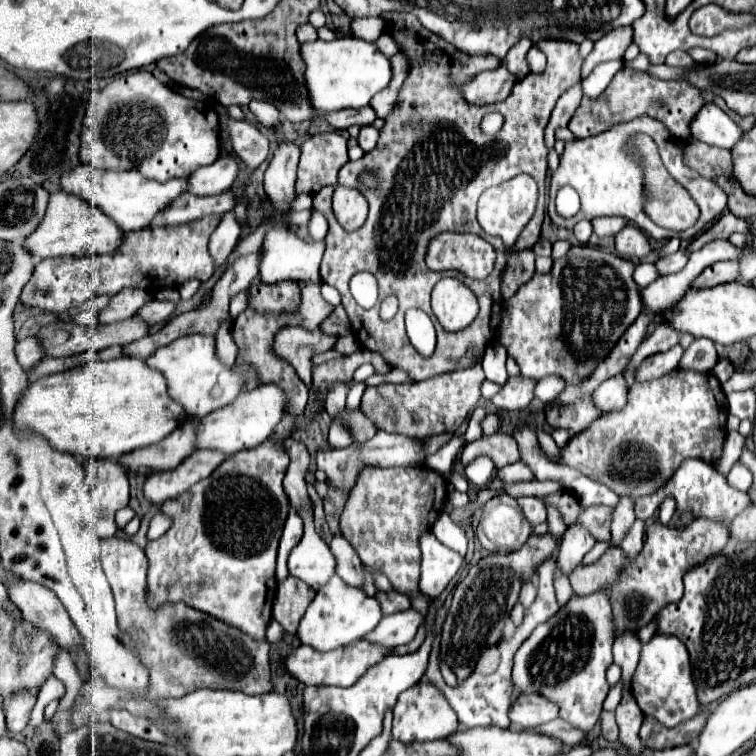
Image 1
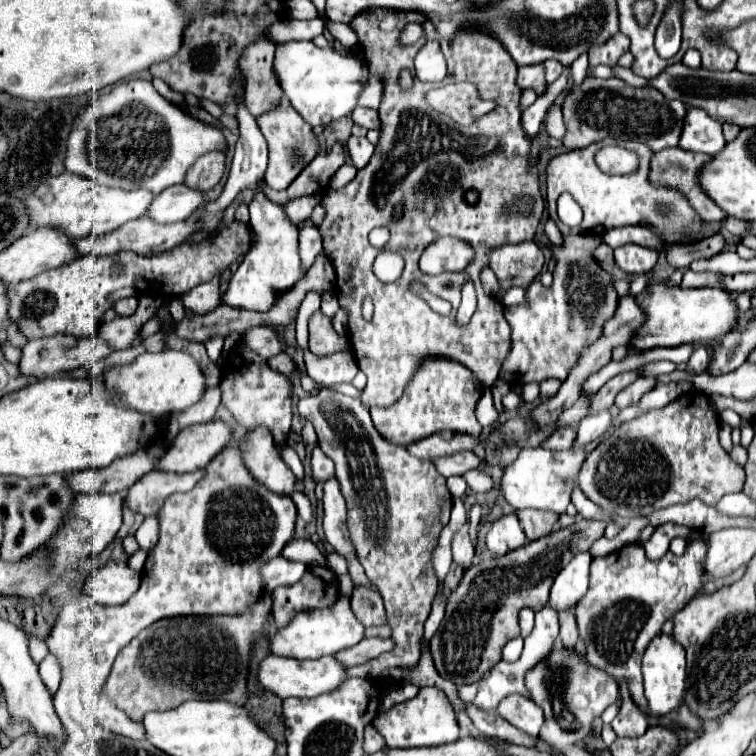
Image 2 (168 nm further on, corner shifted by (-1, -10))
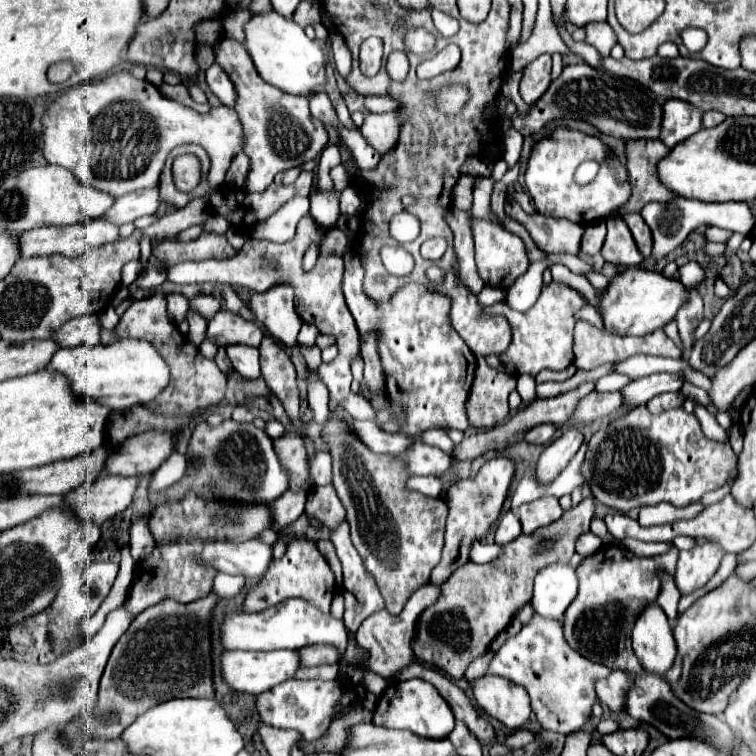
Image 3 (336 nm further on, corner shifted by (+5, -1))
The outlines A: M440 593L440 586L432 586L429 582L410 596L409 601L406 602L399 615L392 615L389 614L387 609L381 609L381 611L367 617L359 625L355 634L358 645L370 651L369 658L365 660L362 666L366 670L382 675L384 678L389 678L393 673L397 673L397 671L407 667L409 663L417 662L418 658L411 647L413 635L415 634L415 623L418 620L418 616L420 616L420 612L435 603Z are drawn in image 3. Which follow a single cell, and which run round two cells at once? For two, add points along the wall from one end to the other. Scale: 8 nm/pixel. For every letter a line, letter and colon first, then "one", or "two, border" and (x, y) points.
A: one

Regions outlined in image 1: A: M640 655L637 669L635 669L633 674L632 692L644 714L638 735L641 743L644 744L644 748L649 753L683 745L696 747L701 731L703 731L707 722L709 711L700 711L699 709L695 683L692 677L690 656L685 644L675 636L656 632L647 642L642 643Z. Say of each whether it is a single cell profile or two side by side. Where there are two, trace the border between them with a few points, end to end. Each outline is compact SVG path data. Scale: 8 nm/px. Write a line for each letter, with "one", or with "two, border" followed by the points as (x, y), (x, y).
A: two, border (700, 711), (693, 717), (670, 727), (663, 725), (652, 716), (644, 715)

